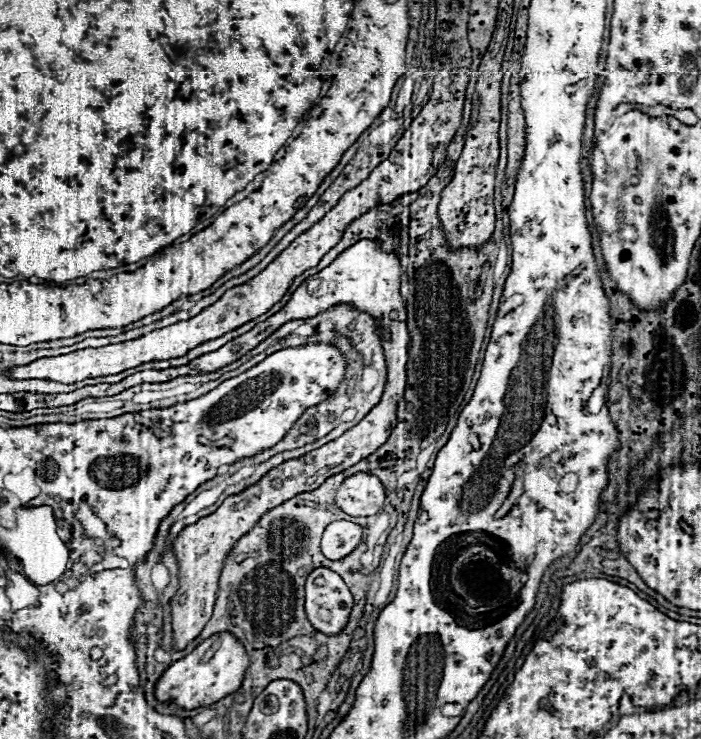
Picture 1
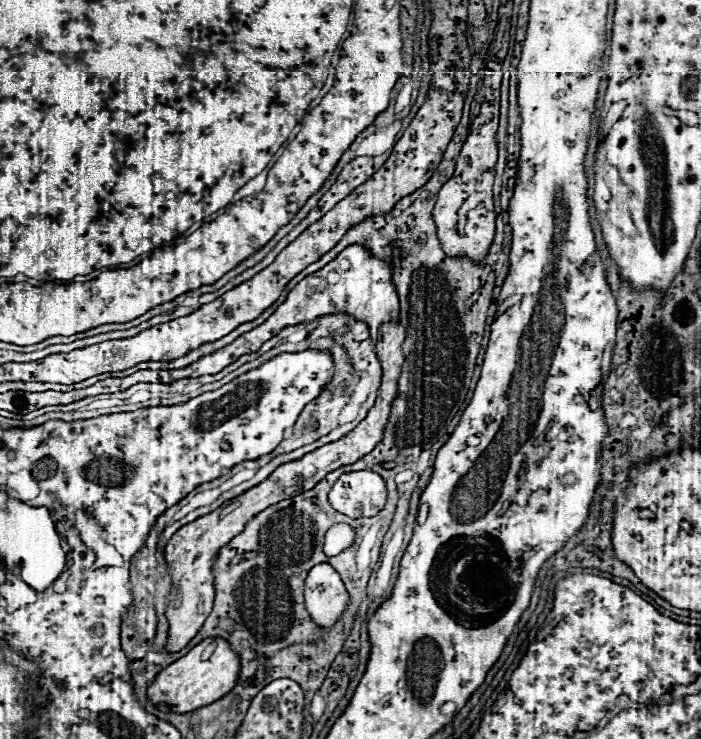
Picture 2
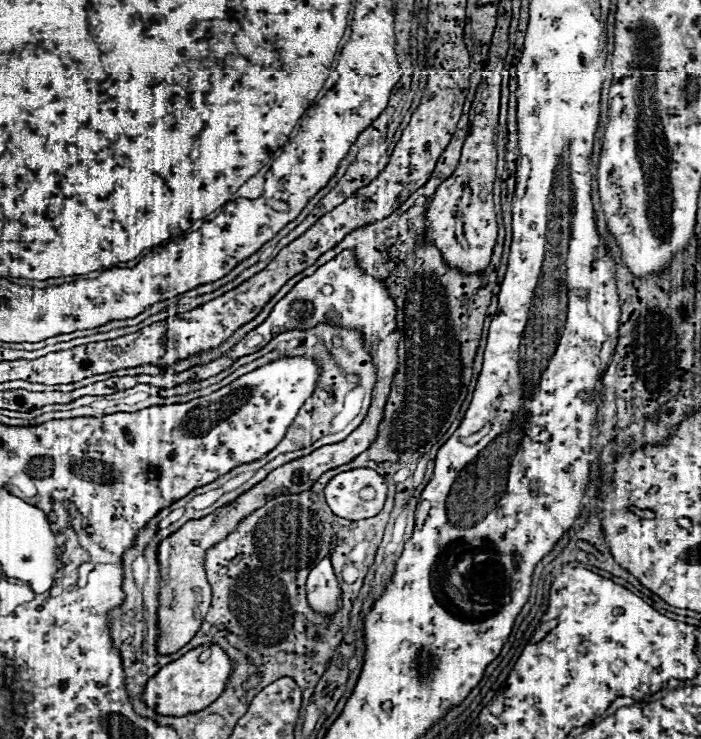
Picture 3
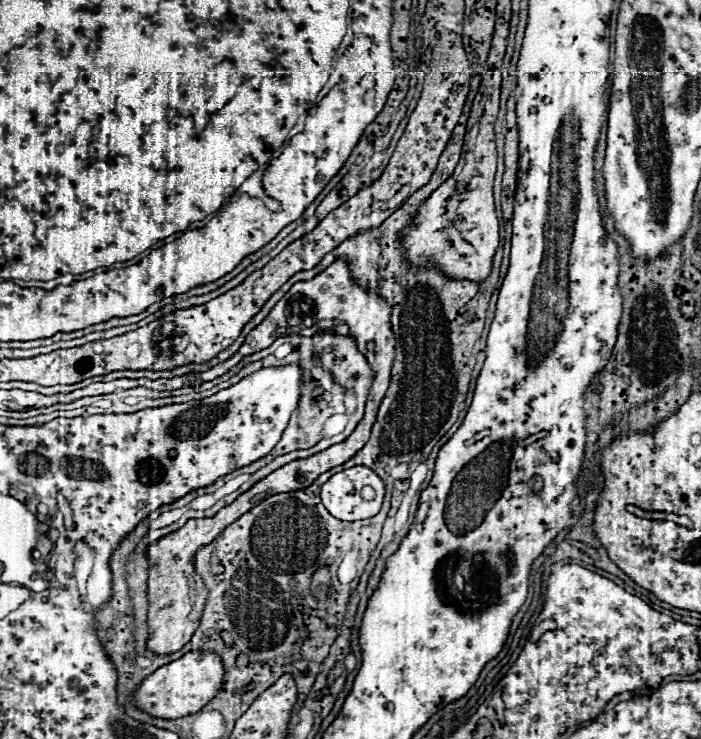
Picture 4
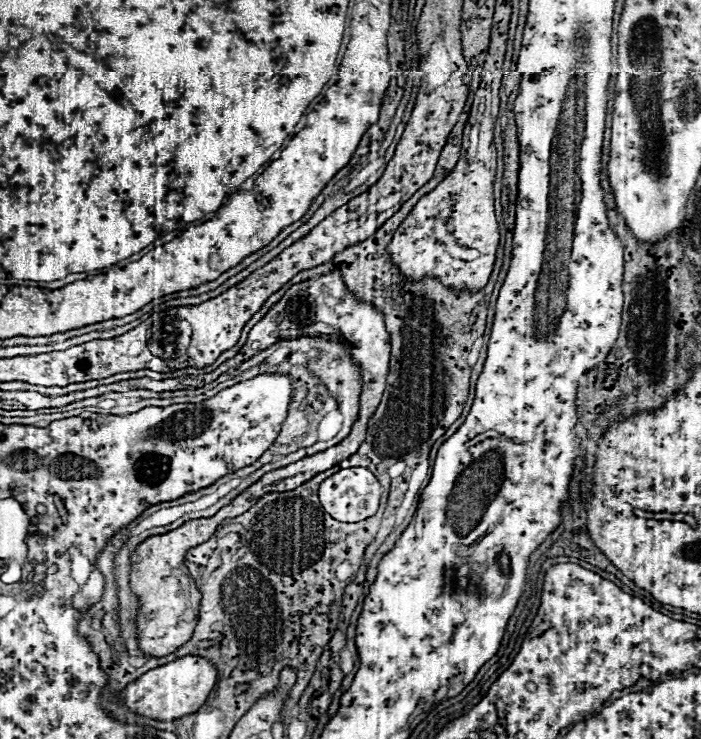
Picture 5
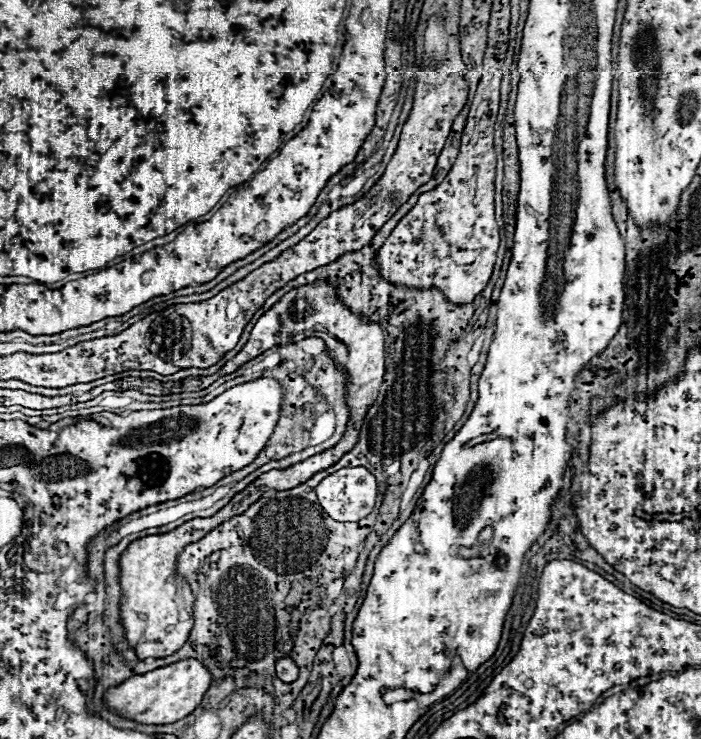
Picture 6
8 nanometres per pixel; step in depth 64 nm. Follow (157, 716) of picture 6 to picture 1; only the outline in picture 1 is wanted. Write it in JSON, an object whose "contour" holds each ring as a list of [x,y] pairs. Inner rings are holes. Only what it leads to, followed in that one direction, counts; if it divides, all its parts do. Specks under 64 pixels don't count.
{"contour":[[[218,632],[218,634],[212,634],[208,640],[204,640],[202,644],[198,644],[194,652],[174,662],[158,680],[154,694],[160,702],[174,702],[186,710],[192,710],[198,706],[210,706],[226,698],[228,694],[234,694],[242,686],[248,666],[250,666],[250,658],[246,654],[244,644],[230,632]],[[214,642],[218,642],[218,650],[212,654],[210,660],[204,662],[202,658]]]}

